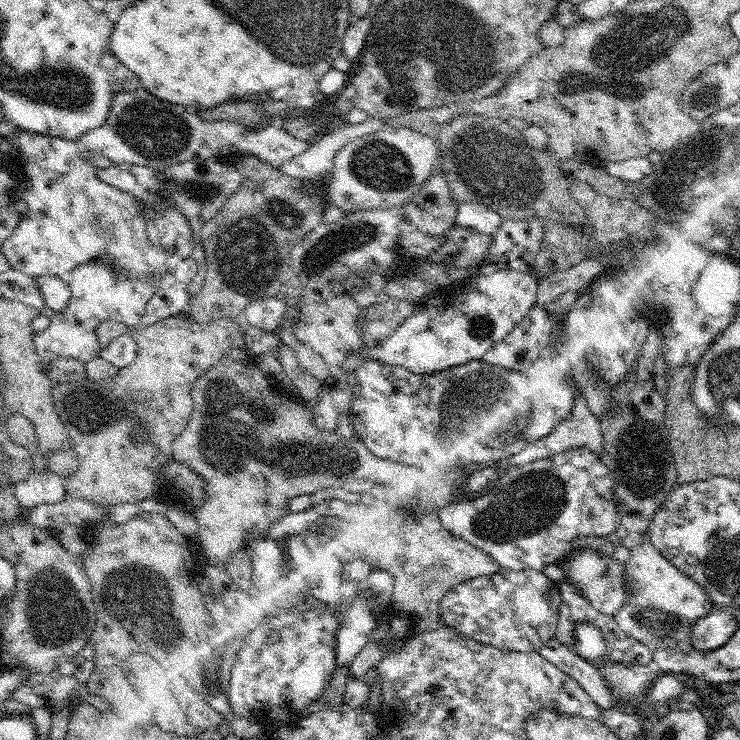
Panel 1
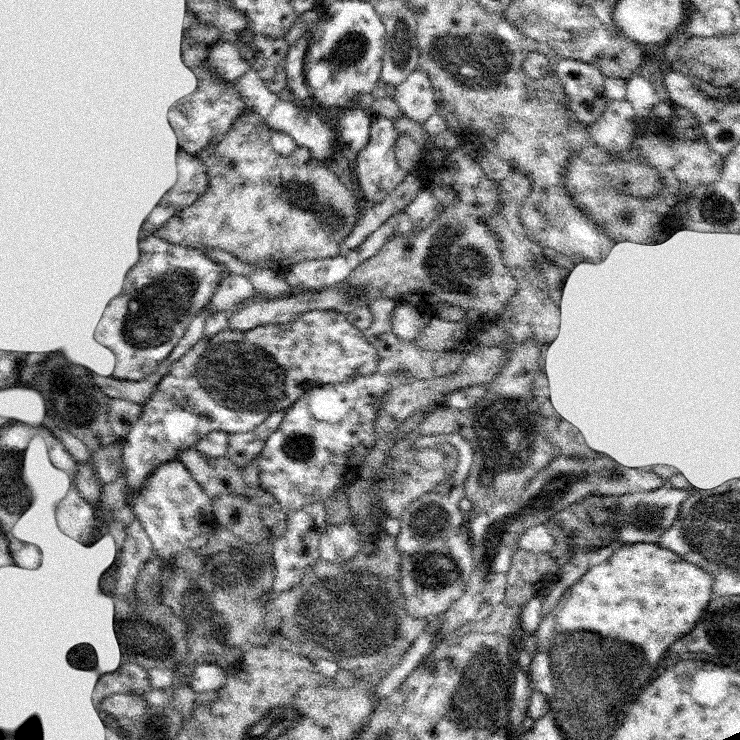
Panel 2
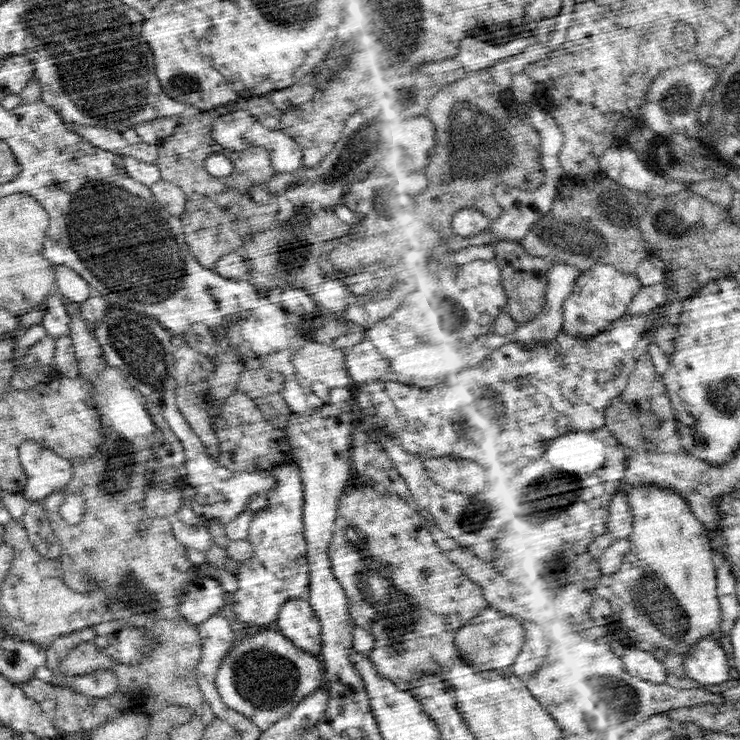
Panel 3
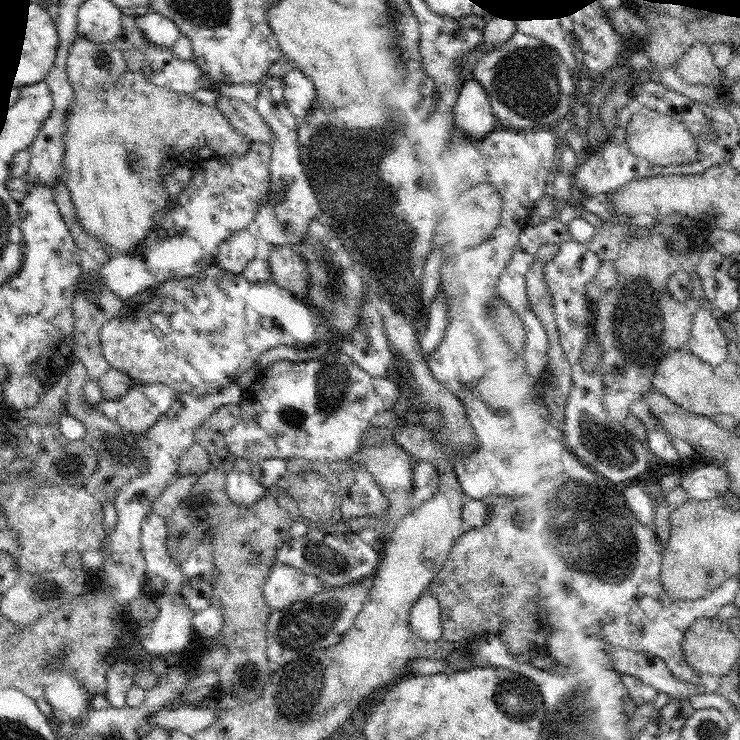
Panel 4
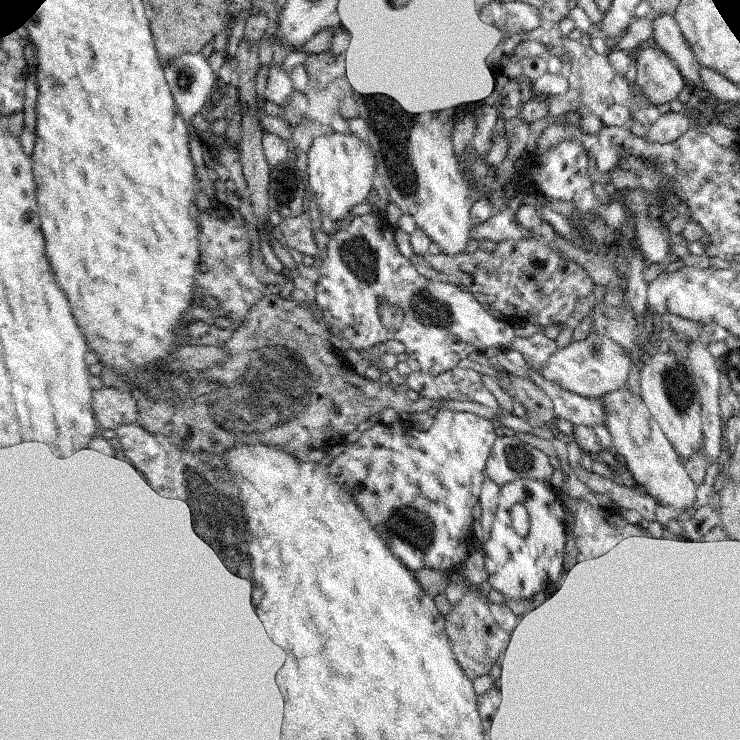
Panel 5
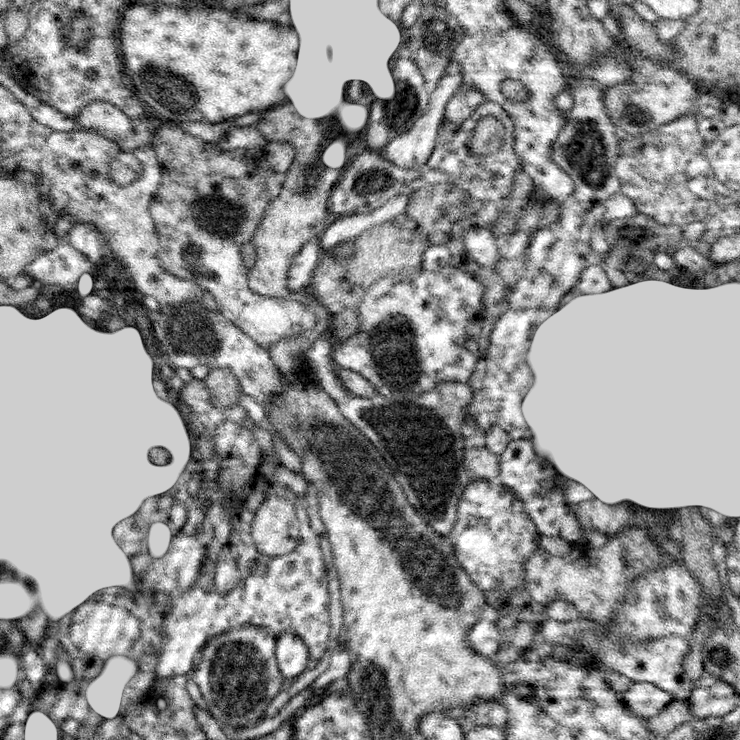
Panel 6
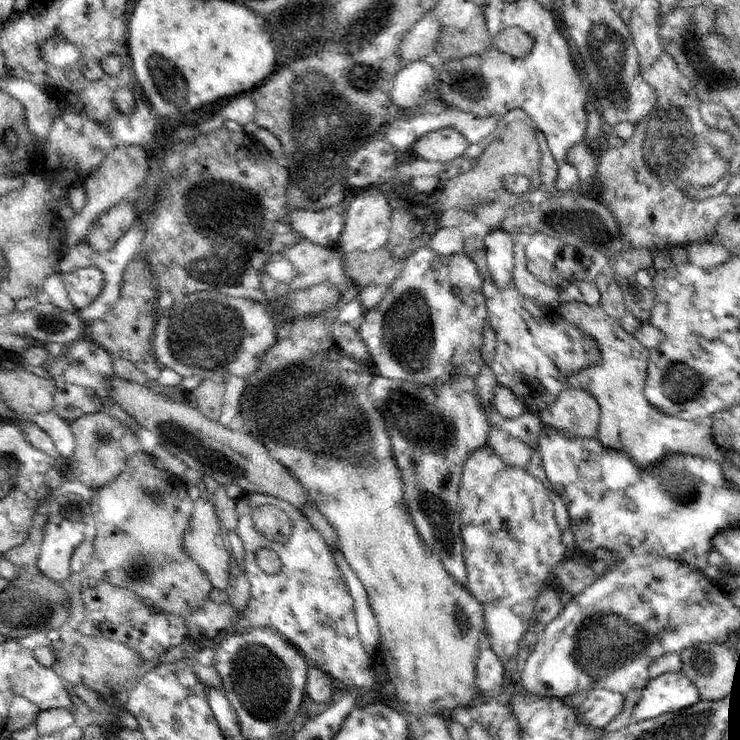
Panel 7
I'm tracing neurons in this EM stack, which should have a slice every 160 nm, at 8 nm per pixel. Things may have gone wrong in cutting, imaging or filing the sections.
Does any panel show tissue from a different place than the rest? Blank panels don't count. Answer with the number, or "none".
5

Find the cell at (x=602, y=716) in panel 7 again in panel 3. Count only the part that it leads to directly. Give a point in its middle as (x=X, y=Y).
(x=641, y=664)

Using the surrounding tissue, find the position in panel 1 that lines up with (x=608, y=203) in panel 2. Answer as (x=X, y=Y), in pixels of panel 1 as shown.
(x=83, y=419)

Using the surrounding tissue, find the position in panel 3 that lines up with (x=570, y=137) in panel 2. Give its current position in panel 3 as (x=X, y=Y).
(x=85, y=499)

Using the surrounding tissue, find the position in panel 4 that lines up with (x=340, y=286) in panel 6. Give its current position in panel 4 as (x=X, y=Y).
(x=375, y=469)

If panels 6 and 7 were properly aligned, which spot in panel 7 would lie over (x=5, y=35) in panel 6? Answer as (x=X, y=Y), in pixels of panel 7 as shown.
(x=36, y=23)

